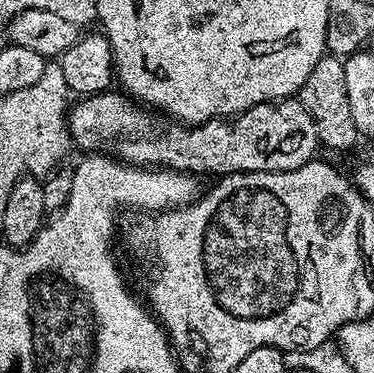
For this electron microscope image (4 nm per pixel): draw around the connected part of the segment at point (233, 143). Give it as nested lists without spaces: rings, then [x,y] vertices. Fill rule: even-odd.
[[[108,89],[100,95],[88,95],[80,98],[76,107],[74,104],[70,108],[66,116],[67,129],[74,146],[76,143],[83,153],[106,153],[140,169],[170,169],[180,173],[208,171],[215,175],[211,177],[222,177],[238,171],[292,171],[312,162],[316,158],[315,150],[320,150],[321,147],[313,117],[309,117],[305,105],[301,105],[295,97],[253,105],[234,117],[216,117],[204,119],[194,125],[184,125],[182,122],[172,121],[166,114],[152,113],[131,95],[116,91]]]

